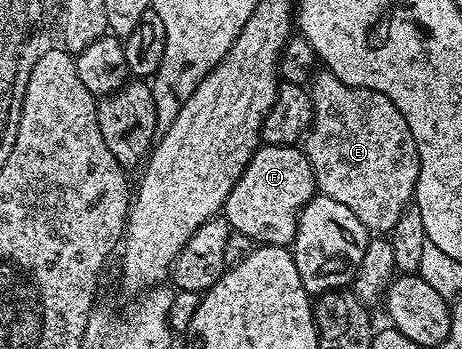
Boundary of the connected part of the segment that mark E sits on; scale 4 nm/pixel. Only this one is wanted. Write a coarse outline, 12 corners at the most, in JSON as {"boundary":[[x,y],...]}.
{"boundary":[[310,81],[319,195],[391,233],[420,165],[386,94]]}

